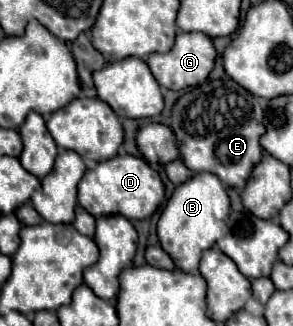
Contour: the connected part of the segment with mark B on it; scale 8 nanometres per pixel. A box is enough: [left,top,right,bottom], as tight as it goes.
[157,173,229,271]

